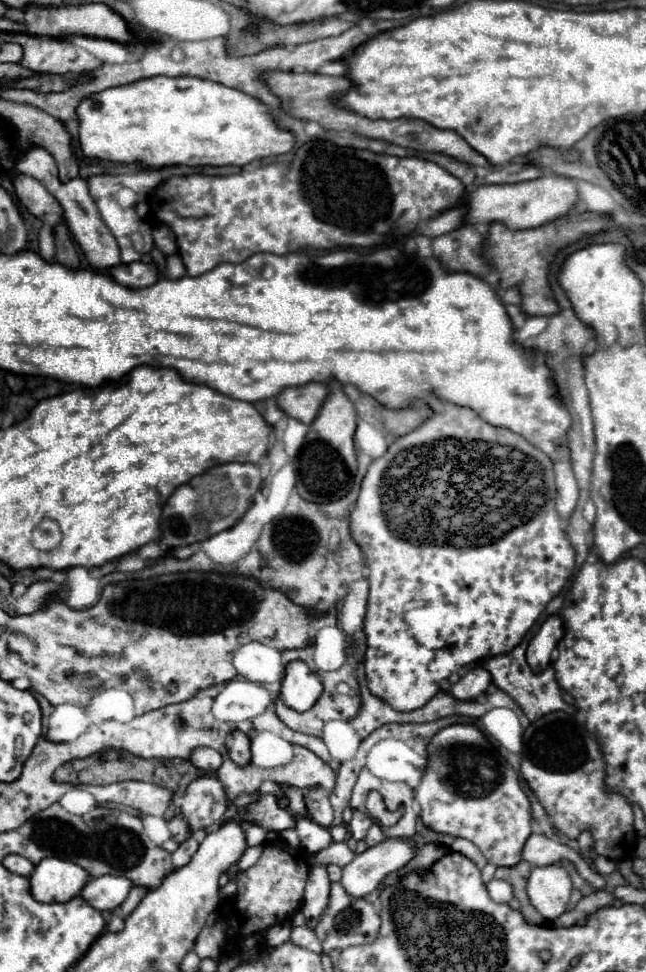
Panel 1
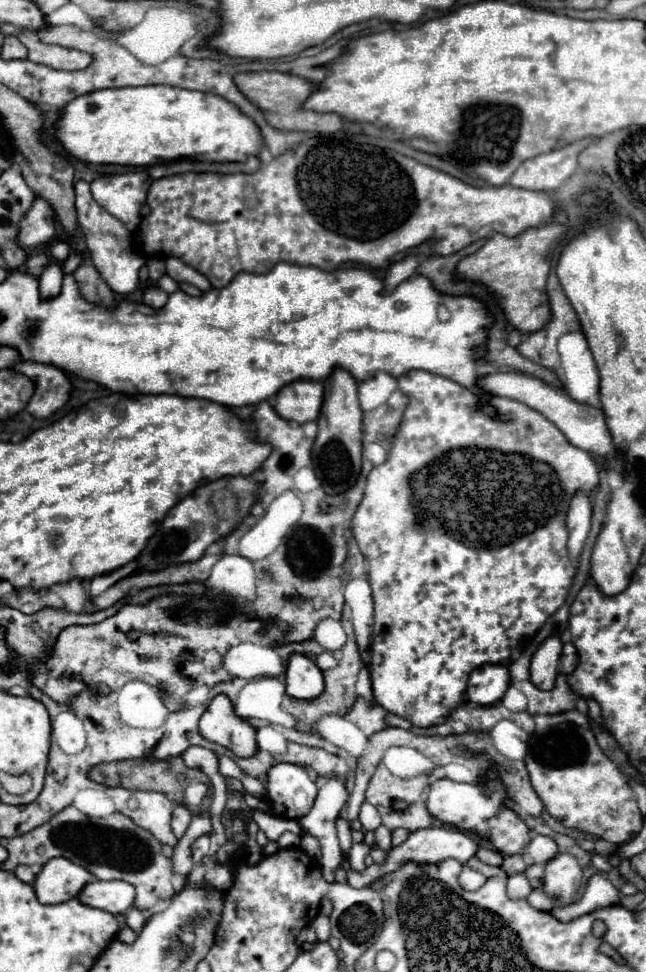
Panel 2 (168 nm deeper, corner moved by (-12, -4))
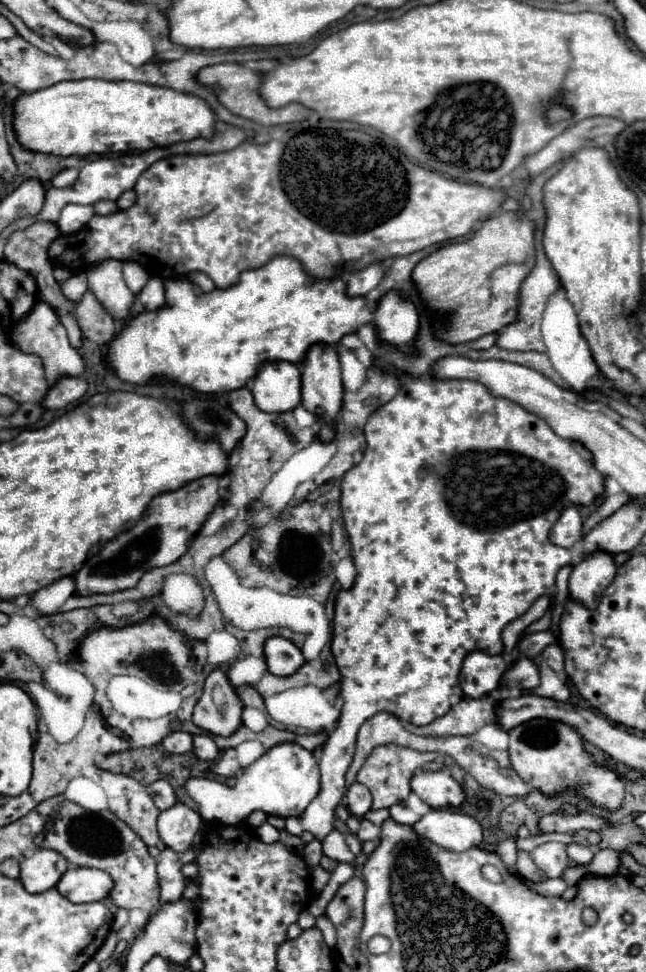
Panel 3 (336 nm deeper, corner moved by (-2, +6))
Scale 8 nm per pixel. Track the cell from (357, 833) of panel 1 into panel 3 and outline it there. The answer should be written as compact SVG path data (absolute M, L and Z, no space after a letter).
M353 783L347 789L347 799L349 799L349 813L355 817L363 817L371 809L371 793L365 789L361 783Z

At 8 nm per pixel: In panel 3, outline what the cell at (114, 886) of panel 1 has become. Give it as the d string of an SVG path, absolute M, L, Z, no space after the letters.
M73 867L57 883L59 893L73 903L101 901L113 891L113 887L115 881L109 877L109 873L89 867Z

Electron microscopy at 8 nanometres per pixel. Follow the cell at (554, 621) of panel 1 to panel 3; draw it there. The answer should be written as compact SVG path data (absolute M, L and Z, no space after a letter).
M521 657L503 677L503 685L511 685L515 687L515 683L521 689L535 689L539 685L539 667L533 659L529 657Z

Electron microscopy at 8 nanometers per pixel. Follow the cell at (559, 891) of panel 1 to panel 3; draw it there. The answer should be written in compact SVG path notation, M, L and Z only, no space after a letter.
M563 843L539 845L531 851L531 857L547 877L561 877L563 871L569 867L567 847Z

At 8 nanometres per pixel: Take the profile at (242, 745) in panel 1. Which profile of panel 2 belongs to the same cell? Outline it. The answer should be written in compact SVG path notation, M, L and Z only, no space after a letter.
M217 695L199 719L199 733L213 743L231 749L237 757L251 757L257 751L255 727L241 719L227 695Z

